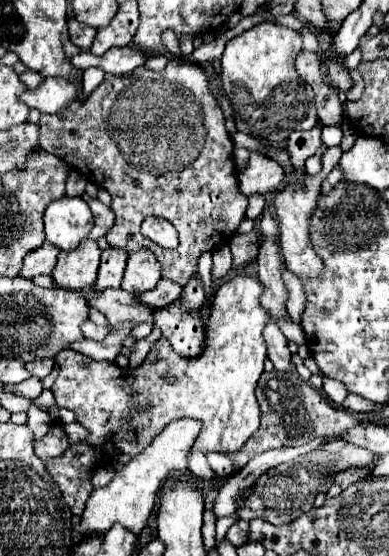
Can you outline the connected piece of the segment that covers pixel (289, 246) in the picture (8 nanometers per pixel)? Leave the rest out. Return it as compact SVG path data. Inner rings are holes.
M329 148L323 154L323 170L317 176L303 176L299 180L295 180L293 184L287 184L277 196L275 196L275 216L279 218L279 244L281 244L281 252L285 258L285 266L297 276L297 278L319 278L323 274L323 262L319 258L319 254L313 250L311 244L311 232L309 232L309 218L317 206L317 198L319 198L319 188L321 182L327 178L327 174L331 172L331 168L337 166L337 160L341 158L341 148Z

